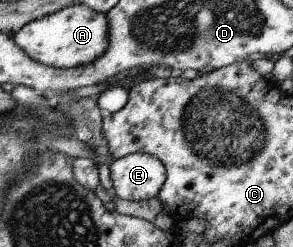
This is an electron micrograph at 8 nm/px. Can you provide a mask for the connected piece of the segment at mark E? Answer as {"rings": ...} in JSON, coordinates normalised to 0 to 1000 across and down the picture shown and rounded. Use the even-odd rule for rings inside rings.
{"rings":[[[451,619],[382,648],[372,684],[379,785],[437,814],[529,802],[563,729],[546,648],[495,619]]]}

